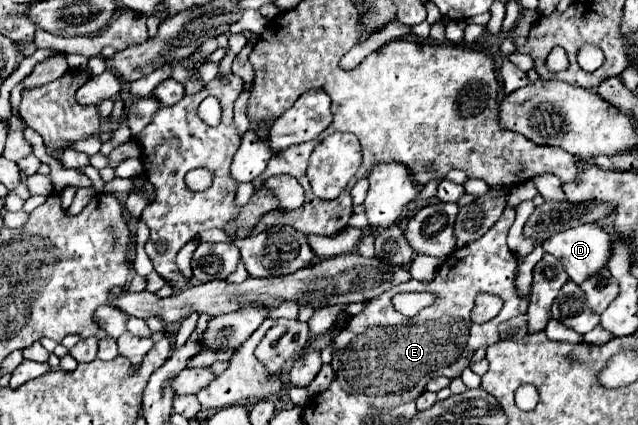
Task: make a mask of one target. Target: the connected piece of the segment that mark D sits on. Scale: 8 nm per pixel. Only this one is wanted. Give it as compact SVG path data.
M582 224L582 226L576 226L576 228L572 228L572 230L566 230L566 232L562 232L562 234L556 234L554 238L542 242L542 246L544 246L544 250L546 250L548 254L556 256L556 258L562 262L566 274L568 274L570 280L576 282L576 284L582 284L582 282L586 282L588 278L592 278L594 274L598 274L598 272L608 264L608 260L610 260L610 256L612 256L610 236L608 236L608 232L606 232L604 228L600 228L598 224Z

